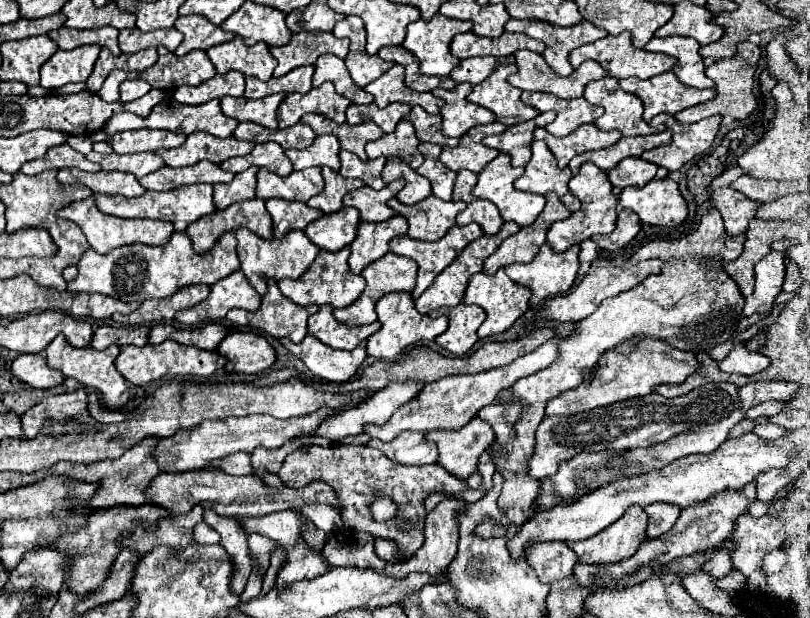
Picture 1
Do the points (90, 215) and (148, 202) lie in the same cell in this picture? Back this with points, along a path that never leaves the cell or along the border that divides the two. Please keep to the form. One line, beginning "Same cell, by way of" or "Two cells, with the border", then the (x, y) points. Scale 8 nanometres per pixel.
Two cells, with the border (94, 196), (97, 207), (109, 215), (132, 220), (149, 218), (152, 220), (169, 221), (169, 223), (172, 223), (174, 232)

